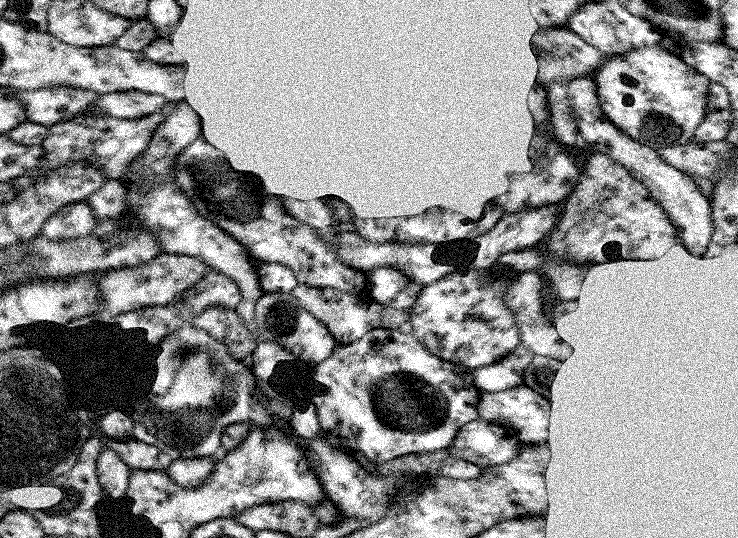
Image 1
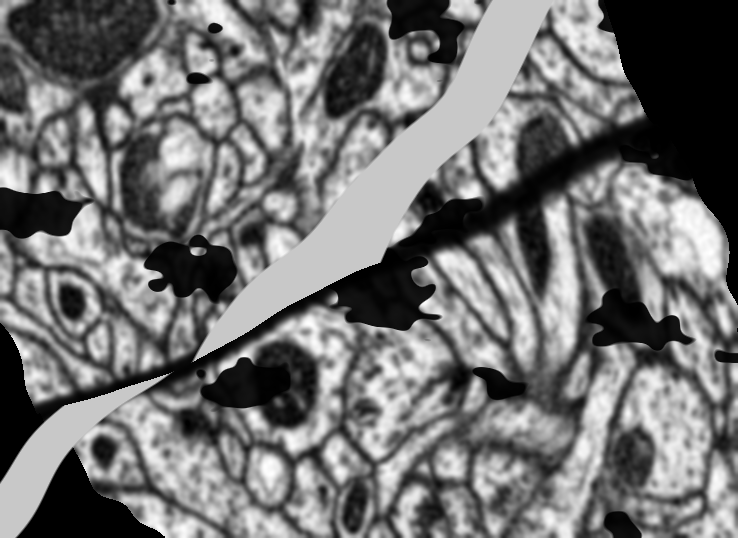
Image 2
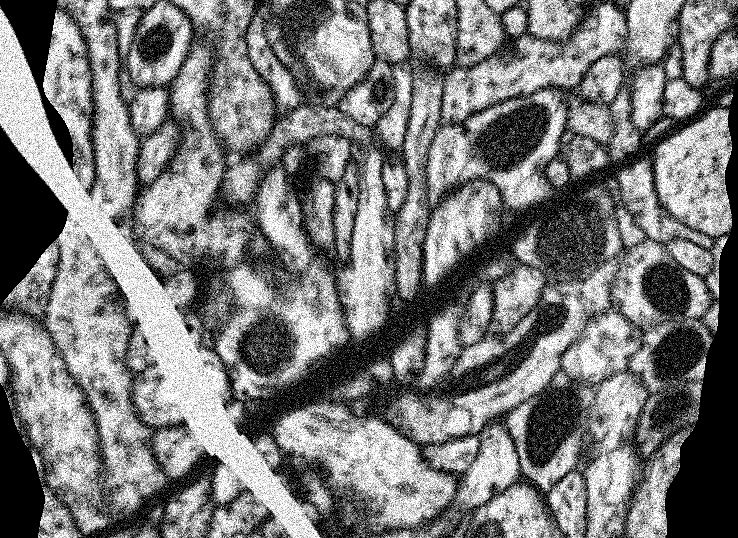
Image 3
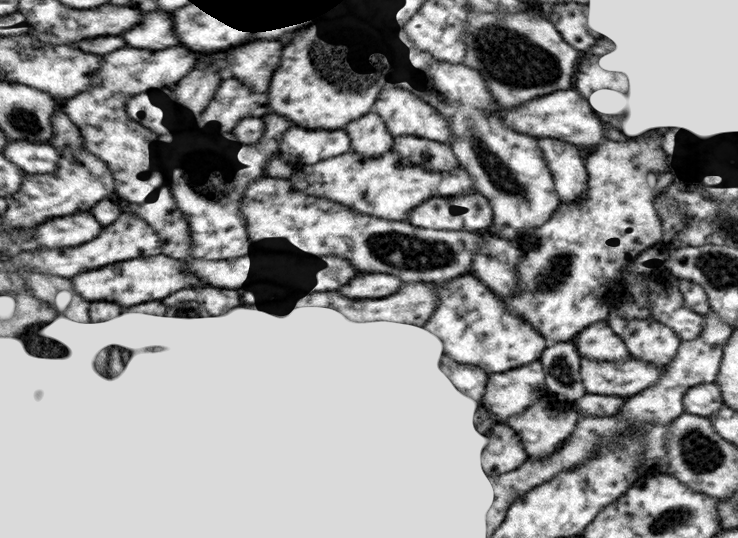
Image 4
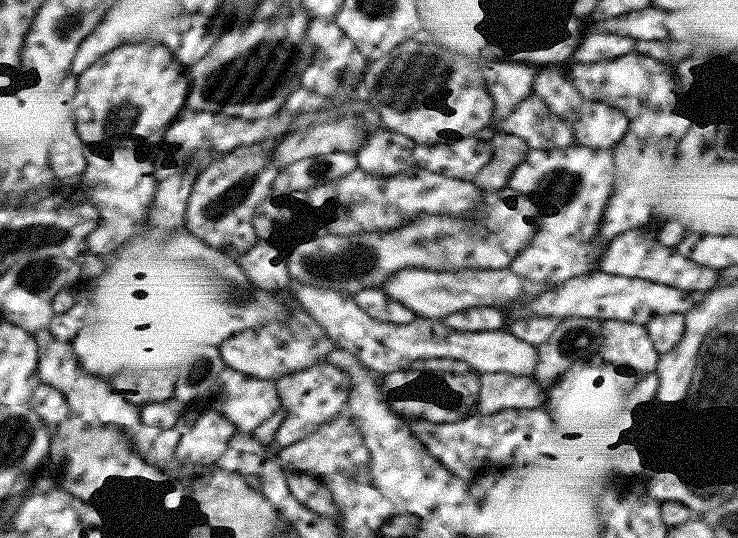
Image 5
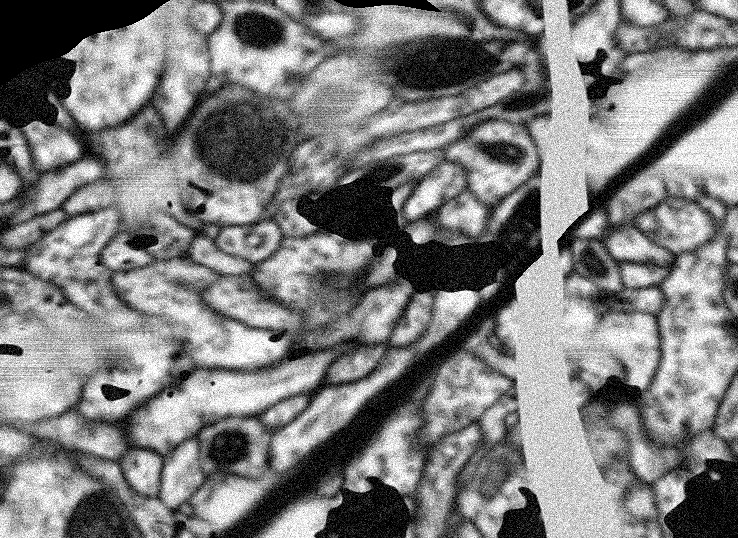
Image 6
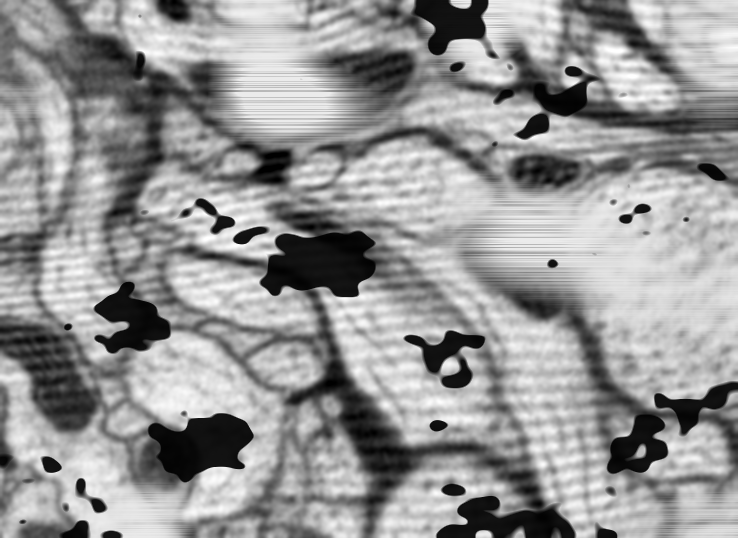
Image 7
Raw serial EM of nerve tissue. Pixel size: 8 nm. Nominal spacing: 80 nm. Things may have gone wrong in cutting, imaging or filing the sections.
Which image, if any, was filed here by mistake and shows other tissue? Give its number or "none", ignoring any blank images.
7

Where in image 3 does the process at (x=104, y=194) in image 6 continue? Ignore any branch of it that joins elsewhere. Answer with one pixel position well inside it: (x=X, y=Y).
(x=678, y=102)

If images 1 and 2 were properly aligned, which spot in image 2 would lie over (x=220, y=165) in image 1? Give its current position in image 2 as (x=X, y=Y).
(x=374, y=58)

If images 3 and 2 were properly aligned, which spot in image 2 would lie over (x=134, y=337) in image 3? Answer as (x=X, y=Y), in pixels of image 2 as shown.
(x=223, y=452)

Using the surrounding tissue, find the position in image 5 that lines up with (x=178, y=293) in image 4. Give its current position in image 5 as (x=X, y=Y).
(x=582, y=312)

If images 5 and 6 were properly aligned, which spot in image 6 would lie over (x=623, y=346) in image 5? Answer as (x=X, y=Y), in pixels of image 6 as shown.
(x=187, y=471)

